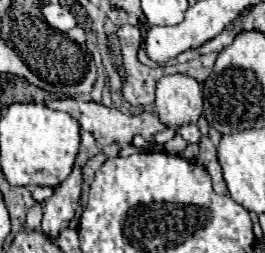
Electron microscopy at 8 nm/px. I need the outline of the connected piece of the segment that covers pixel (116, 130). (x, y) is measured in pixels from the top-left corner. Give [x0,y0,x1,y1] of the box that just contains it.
[48,98,164,144]

